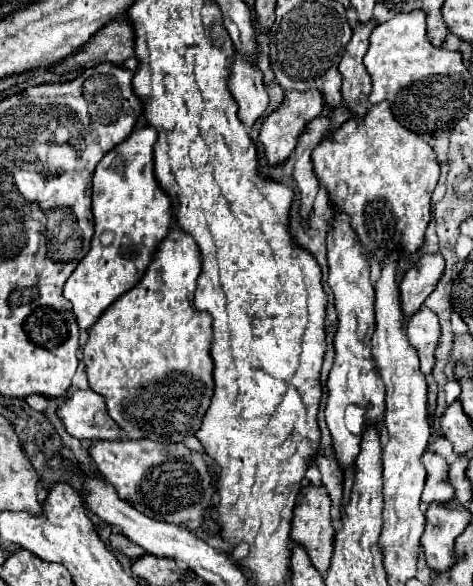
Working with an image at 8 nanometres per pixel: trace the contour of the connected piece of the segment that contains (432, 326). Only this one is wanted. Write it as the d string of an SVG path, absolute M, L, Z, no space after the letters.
M422 306L414 316L408 318L406 322L406 334L408 334L408 342L416 348L418 358L420 358L420 368L422 374L432 374L436 358L436 346L440 340L440 324L438 324L438 316L428 310L426 306Z

